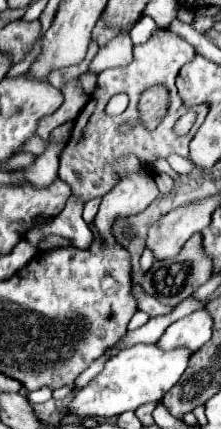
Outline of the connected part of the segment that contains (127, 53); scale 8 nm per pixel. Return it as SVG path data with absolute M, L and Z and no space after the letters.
M126 29L120 35L116 35L114 39L110 39L92 59L90 67L86 73L102 73L104 69L110 67L120 67L120 65L130 65L132 63L132 39L130 39L130 31Z

